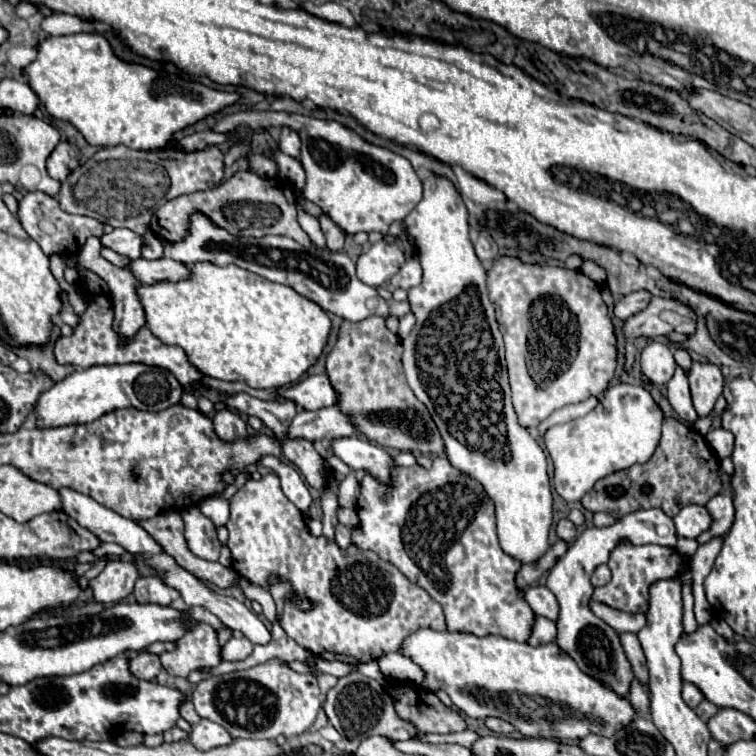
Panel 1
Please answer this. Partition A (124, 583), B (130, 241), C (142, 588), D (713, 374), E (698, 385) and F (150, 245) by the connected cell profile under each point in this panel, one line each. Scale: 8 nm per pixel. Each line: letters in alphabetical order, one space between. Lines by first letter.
A
B
C
D E
F

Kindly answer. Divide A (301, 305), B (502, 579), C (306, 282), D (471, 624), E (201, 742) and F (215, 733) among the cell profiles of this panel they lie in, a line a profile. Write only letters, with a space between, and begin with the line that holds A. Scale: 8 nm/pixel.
A
B D
C
E F

